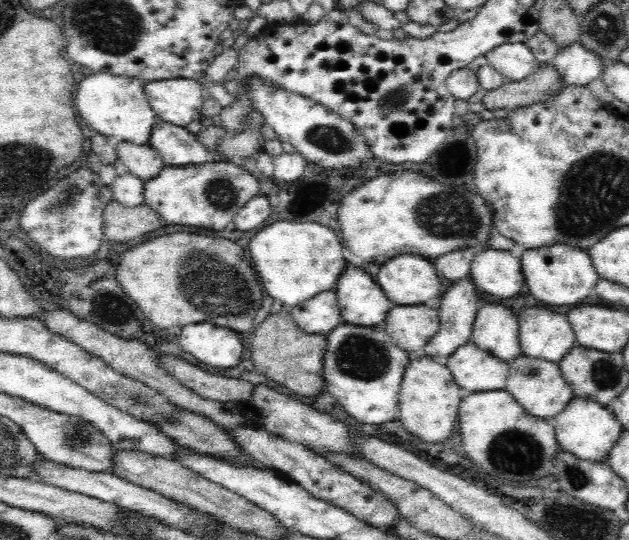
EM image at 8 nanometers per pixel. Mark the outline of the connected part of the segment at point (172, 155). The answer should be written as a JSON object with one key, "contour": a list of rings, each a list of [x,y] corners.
{"contour":[[[158,118],[151,129],[151,135],[148,140],[148,146],[161,156],[164,166],[187,167],[189,165],[217,161],[233,162],[233,160],[224,160],[226,156],[222,156],[217,149],[215,151],[207,151],[207,148],[197,141],[197,136],[193,135],[187,127],[177,127],[173,124],[160,121]]]}

